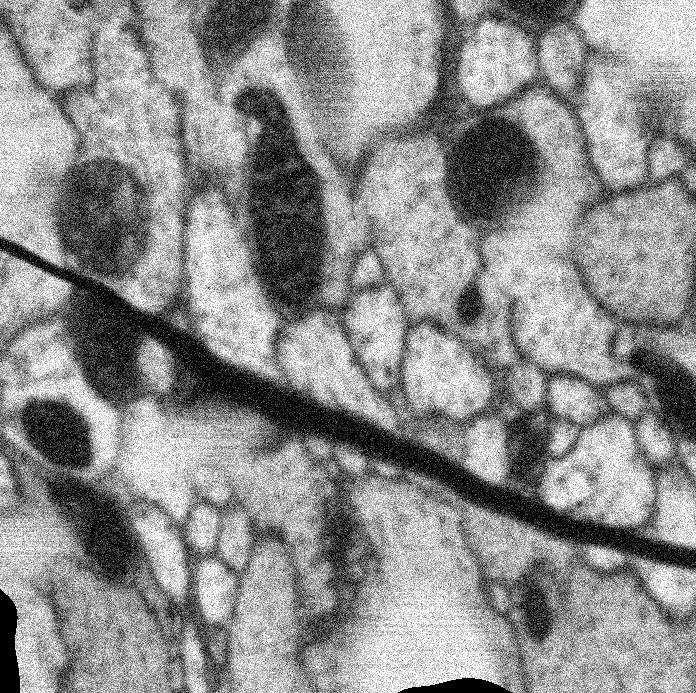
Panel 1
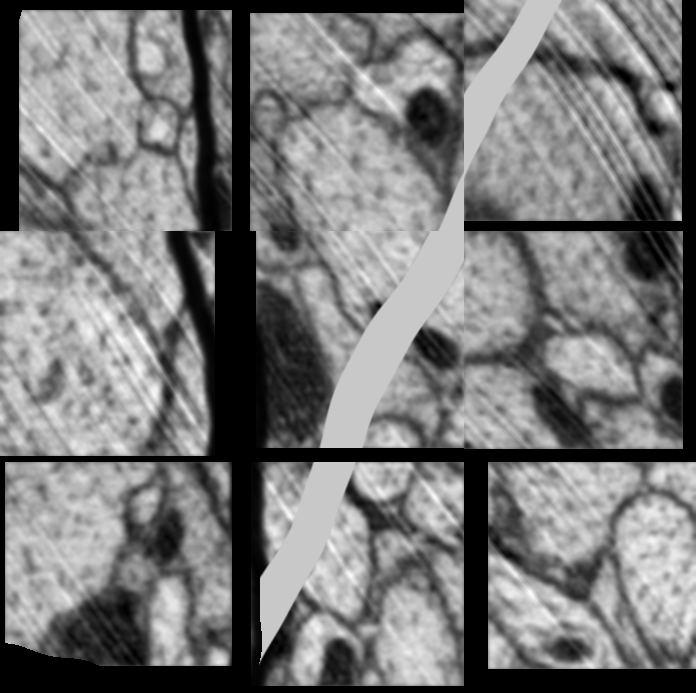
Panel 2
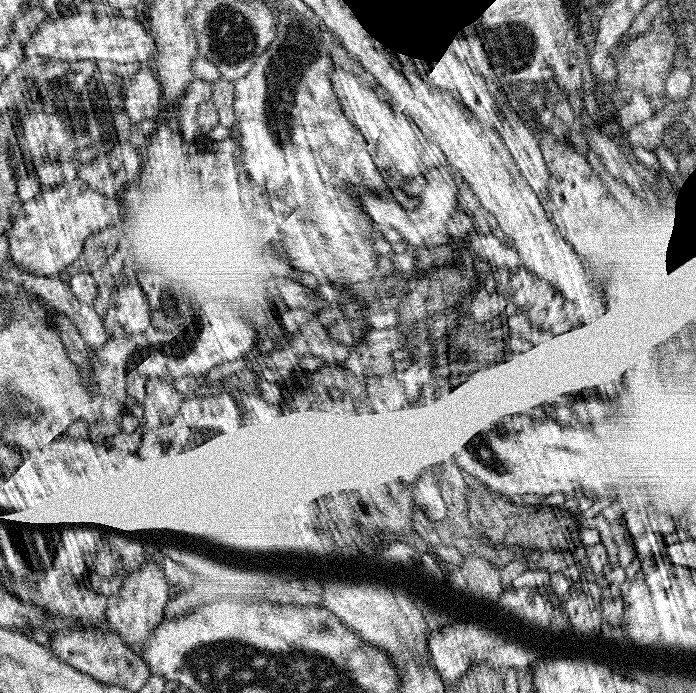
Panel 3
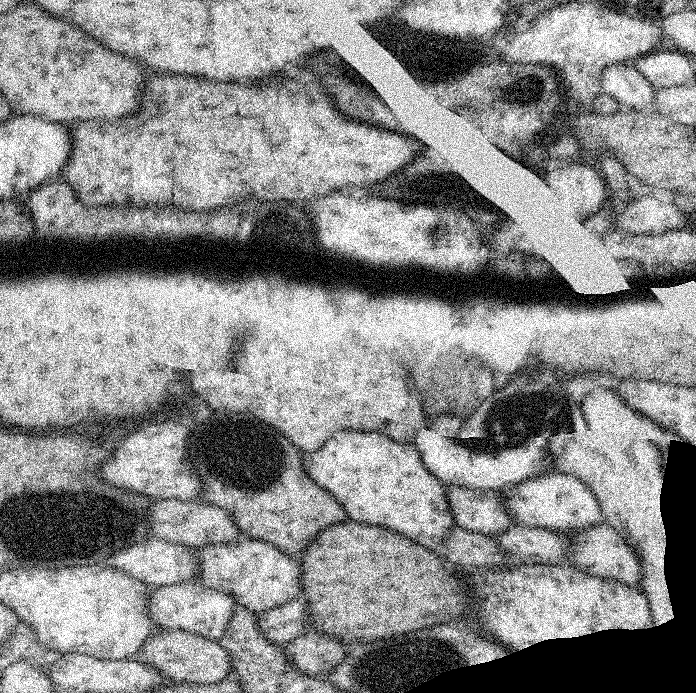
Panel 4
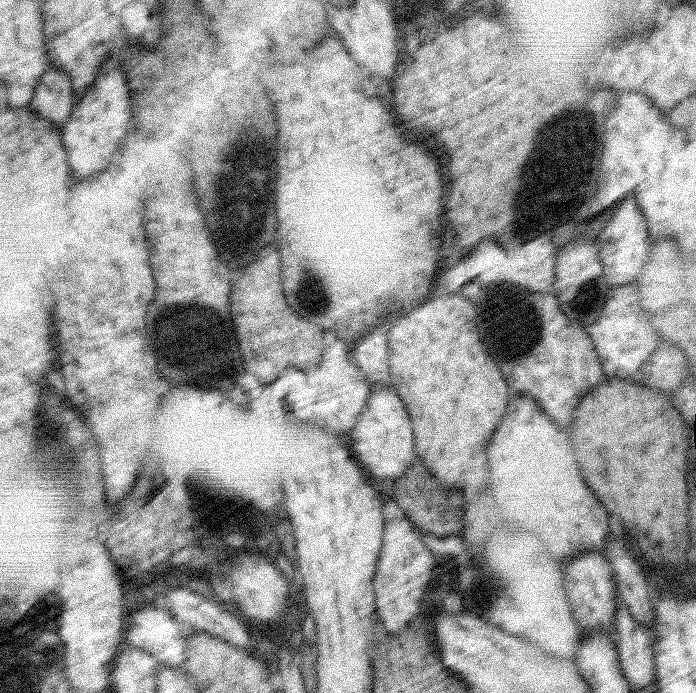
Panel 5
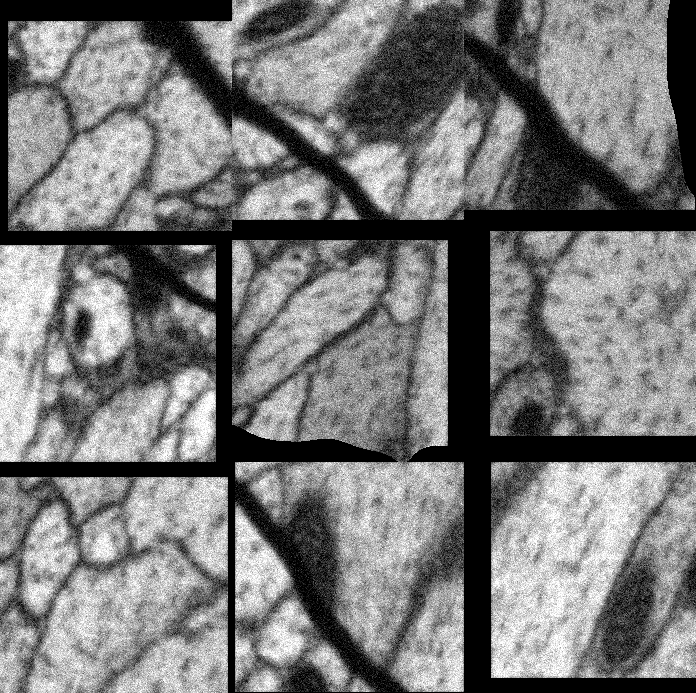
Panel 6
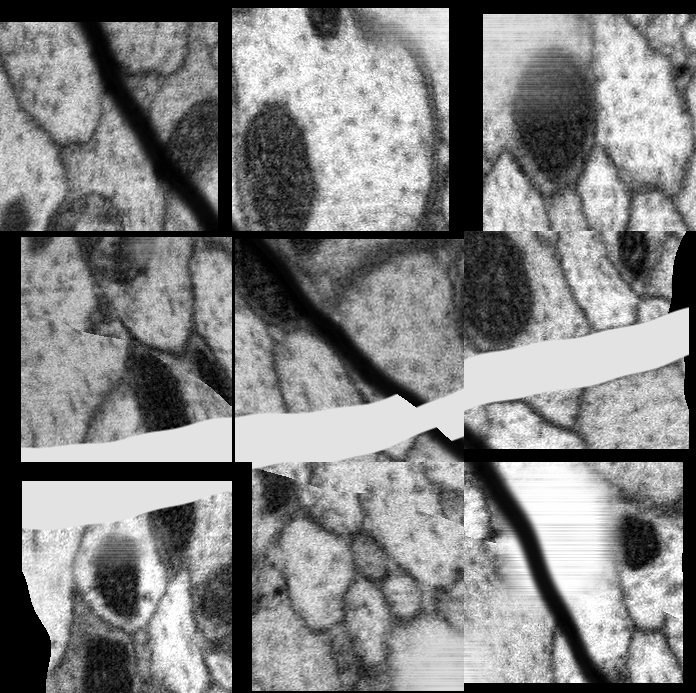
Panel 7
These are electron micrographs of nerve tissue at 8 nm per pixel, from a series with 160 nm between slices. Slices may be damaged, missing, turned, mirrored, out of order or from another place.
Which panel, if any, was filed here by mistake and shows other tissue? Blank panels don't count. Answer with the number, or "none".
3

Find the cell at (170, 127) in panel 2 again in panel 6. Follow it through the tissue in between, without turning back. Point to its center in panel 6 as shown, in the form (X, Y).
(102, 537)

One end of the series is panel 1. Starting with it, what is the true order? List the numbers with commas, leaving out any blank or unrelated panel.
1, 7, 4, 5, 6, 2

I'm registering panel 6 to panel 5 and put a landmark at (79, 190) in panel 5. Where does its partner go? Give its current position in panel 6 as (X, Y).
(44, 595)

